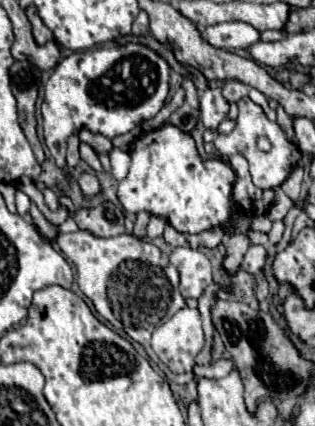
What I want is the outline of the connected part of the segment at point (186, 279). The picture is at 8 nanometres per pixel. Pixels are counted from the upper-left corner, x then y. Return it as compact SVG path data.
M190 246L174 248L170 264L174 264L180 272L180 292L184 298L200 298L204 288L212 282L210 260L200 250Z

